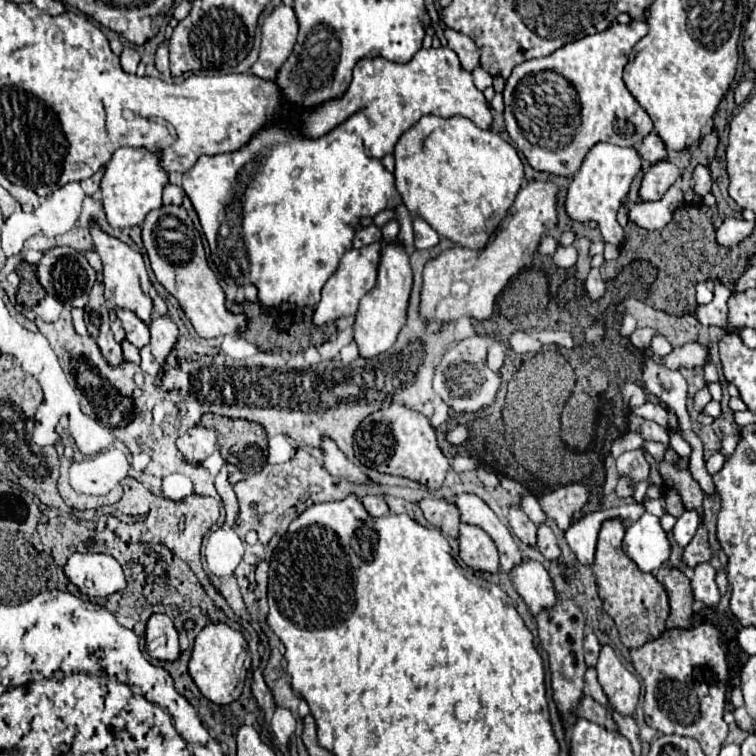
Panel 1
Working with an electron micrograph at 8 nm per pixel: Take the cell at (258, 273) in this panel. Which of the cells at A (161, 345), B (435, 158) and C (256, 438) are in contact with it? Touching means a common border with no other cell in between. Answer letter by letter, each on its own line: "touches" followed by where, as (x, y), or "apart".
A: apart
B: touches (396, 189)
C: apart

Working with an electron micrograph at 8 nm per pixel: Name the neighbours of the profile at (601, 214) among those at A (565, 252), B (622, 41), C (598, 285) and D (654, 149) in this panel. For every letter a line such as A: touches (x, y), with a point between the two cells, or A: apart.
A: apart
B: touches (594, 145)
C: apart
D: touches (639, 157)

